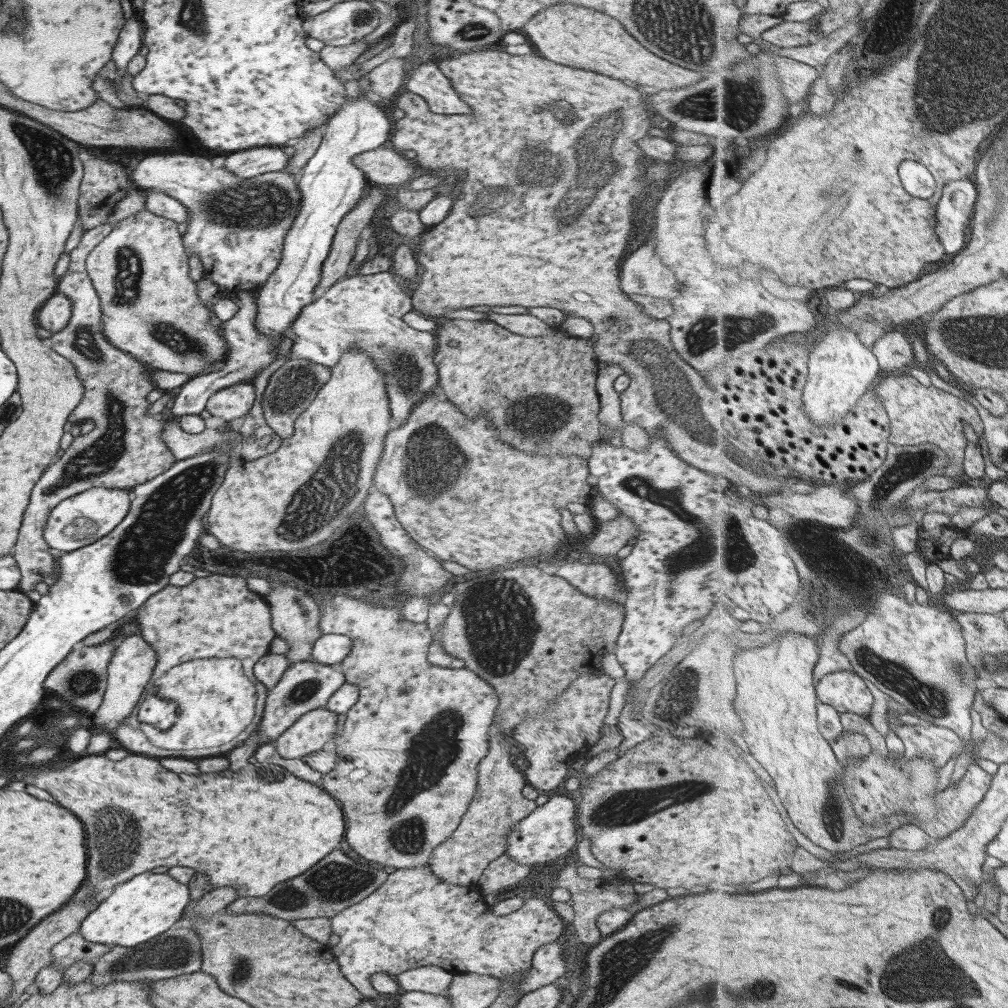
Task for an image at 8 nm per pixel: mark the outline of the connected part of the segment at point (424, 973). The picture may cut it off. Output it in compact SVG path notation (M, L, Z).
M422 965L397 975L396 981L404 991L422 991L428 994L448 996L454 974L436 966Z

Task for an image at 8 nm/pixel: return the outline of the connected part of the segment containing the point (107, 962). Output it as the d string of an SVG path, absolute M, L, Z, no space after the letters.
M188 926L173 927L162 934L158 934L136 946L114 945L108 953L104 953L98 961L93 964L93 973L89 980L95 986L103 986L112 982L148 981L154 982L170 979L201 971L201 946L200 936Z

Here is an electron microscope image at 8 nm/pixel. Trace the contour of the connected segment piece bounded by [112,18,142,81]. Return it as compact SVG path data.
M130 18L122 32L120 32L115 50L113 52L112 61L116 63L117 72L119 72L119 79L127 71L128 63L140 51L142 43L142 24L134 18Z

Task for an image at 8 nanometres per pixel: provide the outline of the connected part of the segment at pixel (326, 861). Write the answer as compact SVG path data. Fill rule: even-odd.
M334 849L318 861L311 869L284 882L278 883L268 894L262 897L238 897L228 904L223 913L264 913L284 920L302 918L332 918L338 912L346 910L352 904L362 902L387 878L386 869L370 862L361 864L348 857L340 849Z

